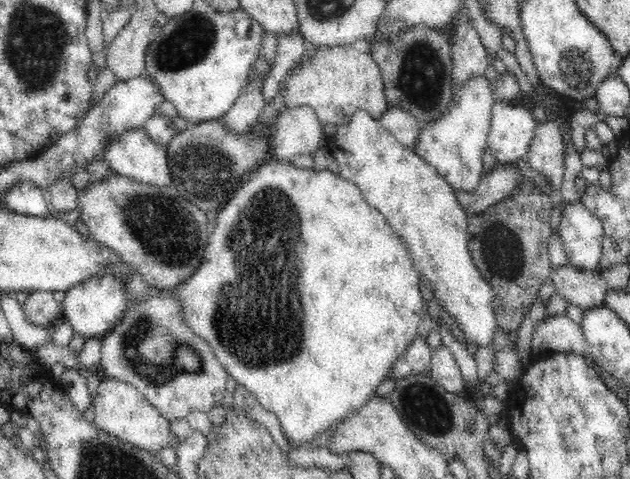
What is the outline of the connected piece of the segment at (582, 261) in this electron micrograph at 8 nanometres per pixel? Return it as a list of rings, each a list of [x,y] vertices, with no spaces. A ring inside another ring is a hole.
[[[582,201],[566,204],[559,234],[570,266],[582,271],[600,269],[603,225]]]

